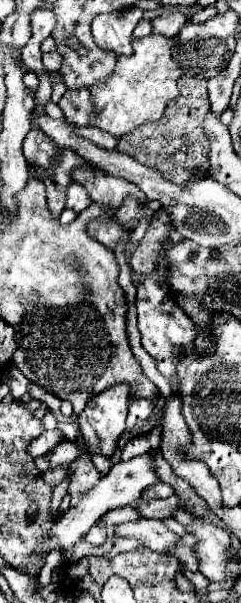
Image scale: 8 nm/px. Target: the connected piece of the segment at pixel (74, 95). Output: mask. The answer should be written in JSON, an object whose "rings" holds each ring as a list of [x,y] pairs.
{"rings":[[[68,89],[64,97],[60,99],[60,109],[64,111],[66,119],[74,125],[90,125],[90,113],[92,113],[92,101],[90,101],[90,91],[84,89]]]}

